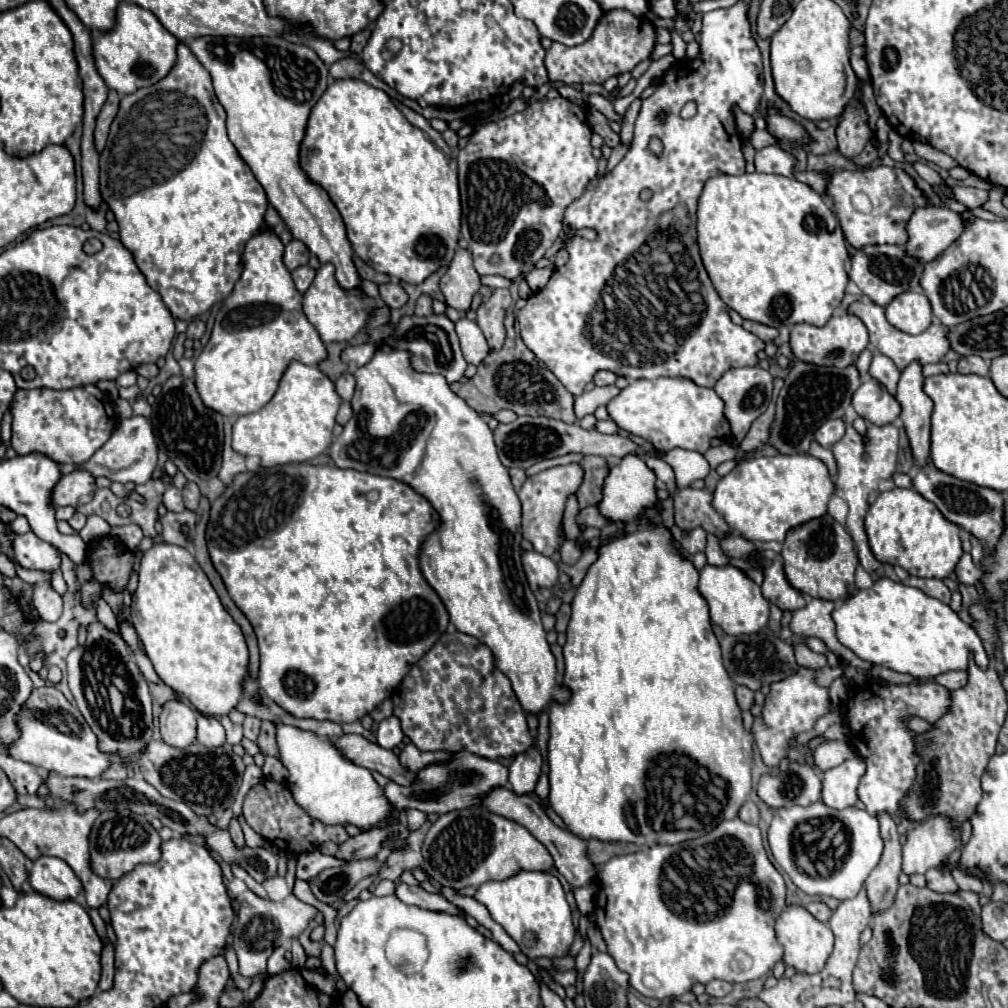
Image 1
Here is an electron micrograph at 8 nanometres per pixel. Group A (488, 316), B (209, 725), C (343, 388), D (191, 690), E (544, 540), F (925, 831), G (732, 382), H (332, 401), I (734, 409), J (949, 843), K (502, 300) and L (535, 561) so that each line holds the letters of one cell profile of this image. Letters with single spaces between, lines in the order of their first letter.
A K
B
C
D
E
F J
G I
H
L

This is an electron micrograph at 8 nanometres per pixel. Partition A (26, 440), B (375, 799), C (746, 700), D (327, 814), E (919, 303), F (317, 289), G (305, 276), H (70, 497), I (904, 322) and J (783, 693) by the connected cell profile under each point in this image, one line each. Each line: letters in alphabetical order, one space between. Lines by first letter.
A
B D
C
E I
F
G
H
J

